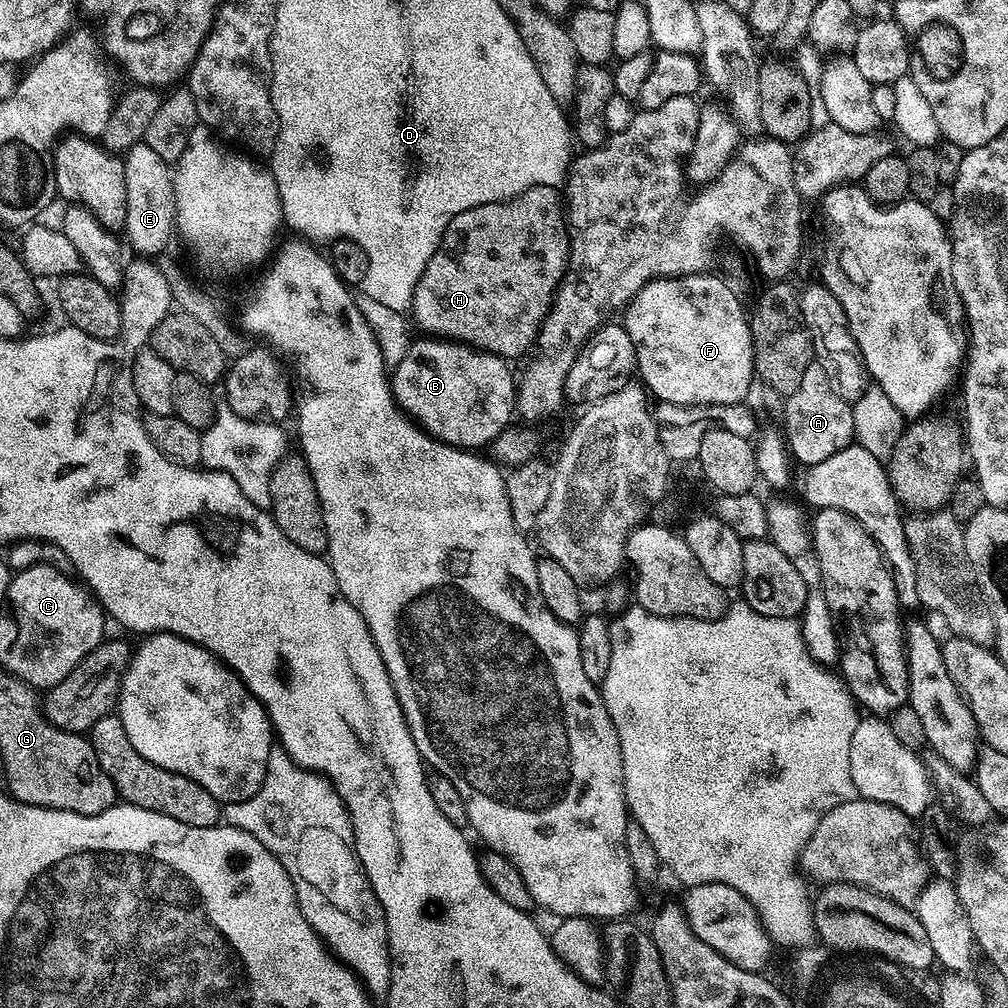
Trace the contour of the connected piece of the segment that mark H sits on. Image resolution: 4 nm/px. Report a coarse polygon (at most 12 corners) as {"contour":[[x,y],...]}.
{"contour":[[551,184],[462,210],[412,292],[421,333],[509,362],[569,267]]}

